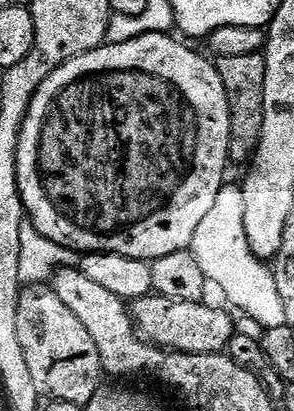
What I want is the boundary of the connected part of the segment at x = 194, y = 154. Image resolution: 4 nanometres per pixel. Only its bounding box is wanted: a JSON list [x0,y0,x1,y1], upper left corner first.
[18,33,230,263]

